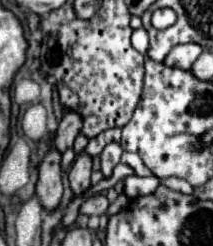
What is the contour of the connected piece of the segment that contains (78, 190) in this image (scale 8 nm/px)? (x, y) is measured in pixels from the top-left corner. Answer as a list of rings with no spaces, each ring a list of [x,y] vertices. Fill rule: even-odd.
[[[81,153],[69,173],[69,187],[75,195],[81,195],[91,185],[91,157]]]

